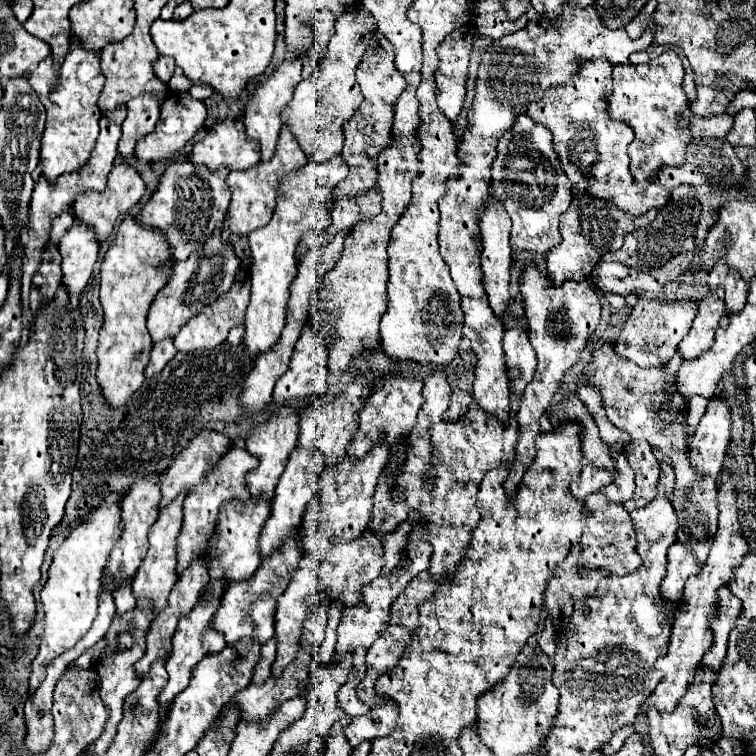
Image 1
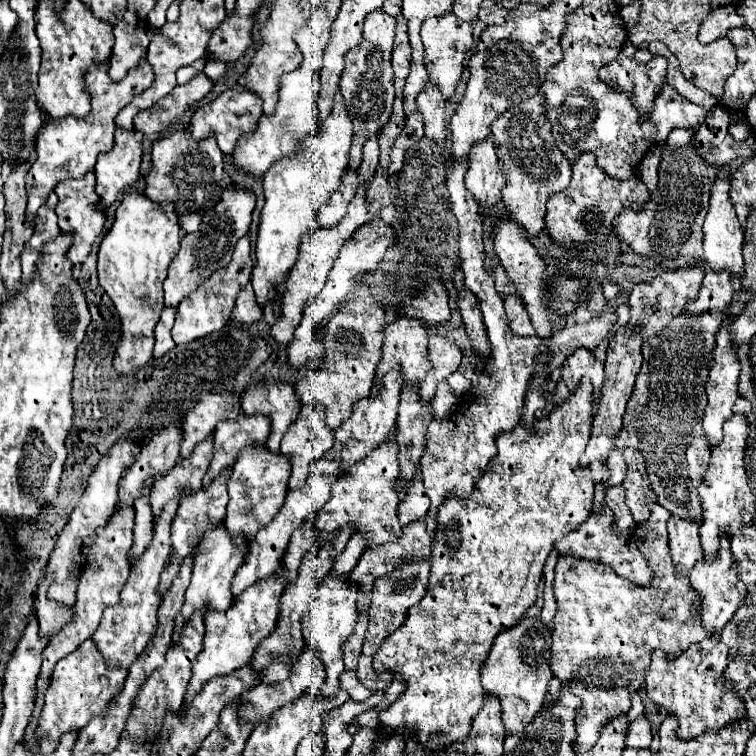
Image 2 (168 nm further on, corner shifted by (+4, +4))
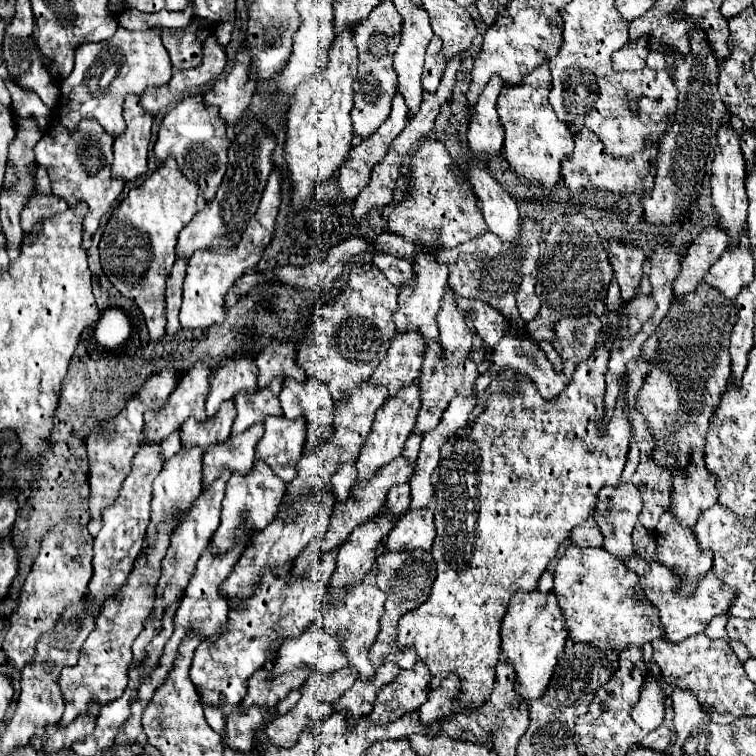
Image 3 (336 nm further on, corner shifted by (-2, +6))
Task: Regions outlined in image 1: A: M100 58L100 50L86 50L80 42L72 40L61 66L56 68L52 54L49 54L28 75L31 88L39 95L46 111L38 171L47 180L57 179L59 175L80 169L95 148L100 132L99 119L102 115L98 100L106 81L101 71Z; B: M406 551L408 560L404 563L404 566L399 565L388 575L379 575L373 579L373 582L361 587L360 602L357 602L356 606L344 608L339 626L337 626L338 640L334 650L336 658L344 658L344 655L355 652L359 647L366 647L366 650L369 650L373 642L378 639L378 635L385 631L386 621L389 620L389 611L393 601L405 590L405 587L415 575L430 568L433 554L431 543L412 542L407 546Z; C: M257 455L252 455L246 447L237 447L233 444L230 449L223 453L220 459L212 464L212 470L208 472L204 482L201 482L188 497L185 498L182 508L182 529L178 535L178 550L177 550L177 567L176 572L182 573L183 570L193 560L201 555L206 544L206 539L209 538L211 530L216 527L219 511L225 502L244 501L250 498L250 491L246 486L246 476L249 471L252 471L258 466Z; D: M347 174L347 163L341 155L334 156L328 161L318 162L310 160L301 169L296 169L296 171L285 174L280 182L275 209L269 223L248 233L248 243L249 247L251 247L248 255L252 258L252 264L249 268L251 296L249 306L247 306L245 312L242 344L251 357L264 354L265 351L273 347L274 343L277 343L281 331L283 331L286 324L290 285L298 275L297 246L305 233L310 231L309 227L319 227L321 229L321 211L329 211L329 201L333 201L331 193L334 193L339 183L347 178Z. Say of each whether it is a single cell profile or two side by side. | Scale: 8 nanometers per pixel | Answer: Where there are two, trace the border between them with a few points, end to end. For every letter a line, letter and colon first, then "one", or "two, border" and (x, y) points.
A: one
B: one
C: one
D: one

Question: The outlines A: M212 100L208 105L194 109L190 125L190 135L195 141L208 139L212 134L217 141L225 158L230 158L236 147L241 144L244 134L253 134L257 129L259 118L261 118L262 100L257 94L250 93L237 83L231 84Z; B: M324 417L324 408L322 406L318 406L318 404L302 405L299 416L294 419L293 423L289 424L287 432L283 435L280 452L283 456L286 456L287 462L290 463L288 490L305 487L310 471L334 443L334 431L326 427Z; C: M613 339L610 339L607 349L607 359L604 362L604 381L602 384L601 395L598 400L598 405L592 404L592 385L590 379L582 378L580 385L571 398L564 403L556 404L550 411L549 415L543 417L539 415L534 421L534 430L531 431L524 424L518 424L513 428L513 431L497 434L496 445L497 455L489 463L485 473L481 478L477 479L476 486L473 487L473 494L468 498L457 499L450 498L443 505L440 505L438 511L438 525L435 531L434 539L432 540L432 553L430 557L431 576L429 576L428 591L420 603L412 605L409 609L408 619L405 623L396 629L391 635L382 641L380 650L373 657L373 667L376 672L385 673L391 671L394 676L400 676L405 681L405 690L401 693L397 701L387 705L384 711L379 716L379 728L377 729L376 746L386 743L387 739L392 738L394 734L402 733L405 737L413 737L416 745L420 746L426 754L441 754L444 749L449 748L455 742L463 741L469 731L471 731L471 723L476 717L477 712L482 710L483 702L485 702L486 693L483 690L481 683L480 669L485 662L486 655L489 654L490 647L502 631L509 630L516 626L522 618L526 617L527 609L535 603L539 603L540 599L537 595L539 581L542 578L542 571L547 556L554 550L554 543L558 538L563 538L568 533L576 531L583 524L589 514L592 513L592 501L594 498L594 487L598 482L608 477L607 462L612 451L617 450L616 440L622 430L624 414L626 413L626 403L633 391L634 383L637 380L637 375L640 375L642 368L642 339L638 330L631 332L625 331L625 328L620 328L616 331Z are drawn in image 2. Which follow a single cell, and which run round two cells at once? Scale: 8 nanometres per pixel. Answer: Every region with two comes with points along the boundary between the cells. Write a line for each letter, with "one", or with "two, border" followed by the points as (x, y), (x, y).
A: one
B: one
C: two, border (595, 406), (589, 438), (579, 464), (582, 467), (595, 462), (605, 464)

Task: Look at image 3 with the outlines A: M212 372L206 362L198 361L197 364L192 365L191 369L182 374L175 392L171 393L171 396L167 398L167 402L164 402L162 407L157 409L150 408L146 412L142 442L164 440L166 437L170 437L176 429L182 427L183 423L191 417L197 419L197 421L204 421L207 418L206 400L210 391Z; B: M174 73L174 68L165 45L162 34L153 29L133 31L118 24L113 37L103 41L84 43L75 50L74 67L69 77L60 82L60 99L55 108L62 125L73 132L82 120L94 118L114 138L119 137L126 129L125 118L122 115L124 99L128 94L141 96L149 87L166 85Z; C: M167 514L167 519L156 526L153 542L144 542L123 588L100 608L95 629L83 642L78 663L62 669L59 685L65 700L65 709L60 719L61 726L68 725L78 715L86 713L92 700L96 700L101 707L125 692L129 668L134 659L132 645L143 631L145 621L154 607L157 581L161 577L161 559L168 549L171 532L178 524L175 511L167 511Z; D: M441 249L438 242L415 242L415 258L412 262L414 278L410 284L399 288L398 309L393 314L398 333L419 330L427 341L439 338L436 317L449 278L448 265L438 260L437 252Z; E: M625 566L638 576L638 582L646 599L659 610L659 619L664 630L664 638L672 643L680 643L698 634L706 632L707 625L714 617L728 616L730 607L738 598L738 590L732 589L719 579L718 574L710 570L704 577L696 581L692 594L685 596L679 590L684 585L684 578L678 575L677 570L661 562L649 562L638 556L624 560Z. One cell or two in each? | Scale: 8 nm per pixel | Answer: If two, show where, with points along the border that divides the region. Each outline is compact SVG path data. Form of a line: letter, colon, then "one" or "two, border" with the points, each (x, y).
A: one
B: one
C: one
D: one
E: one

